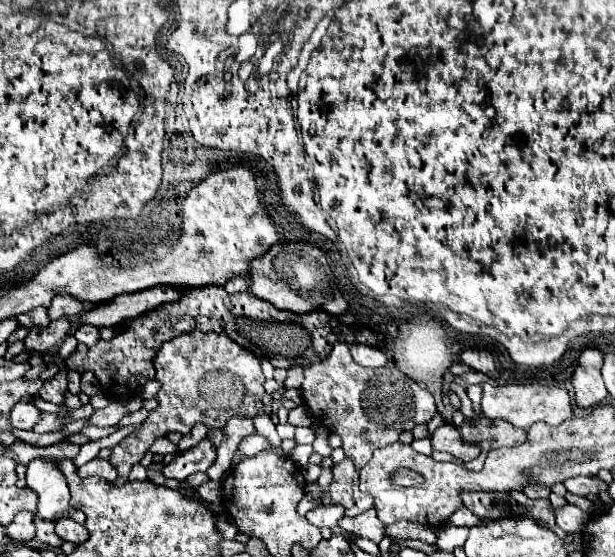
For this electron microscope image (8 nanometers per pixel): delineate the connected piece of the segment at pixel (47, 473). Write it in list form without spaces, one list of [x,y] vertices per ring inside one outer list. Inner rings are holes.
[[[34,459],[28,463],[26,483],[34,489],[40,497],[36,517],[52,521],[58,513],[68,509],[70,505],[70,491],[64,475],[56,467],[54,459]]]

